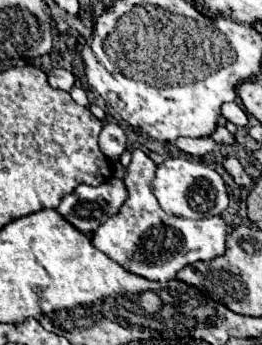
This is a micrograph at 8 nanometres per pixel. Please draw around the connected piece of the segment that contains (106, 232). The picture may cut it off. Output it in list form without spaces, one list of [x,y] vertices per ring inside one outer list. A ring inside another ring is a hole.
[[[134,149],[124,177],[128,199],[122,203],[122,211],[118,211],[118,215],[112,215],[106,223],[102,223],[102,227],[98,227],[98,231],[90,235],[90,241],[98,251],[126,267],[126,271],[150,281],[166,283],[174,279],[176,273],[188,263],[212,261],[214,257],[224,255],[228,227],[222,217],[196,221],[164,213],[152,193],[154,175],[156,163],[144,151]]]

